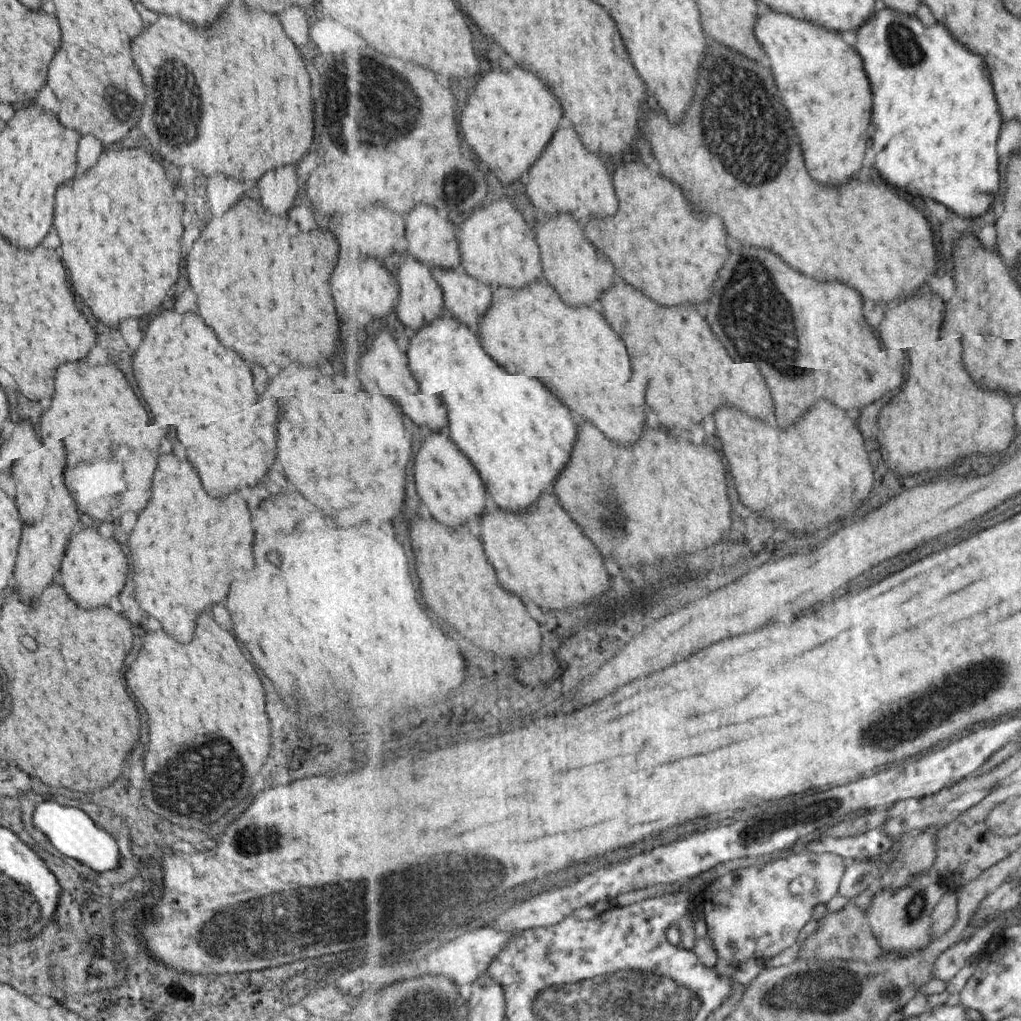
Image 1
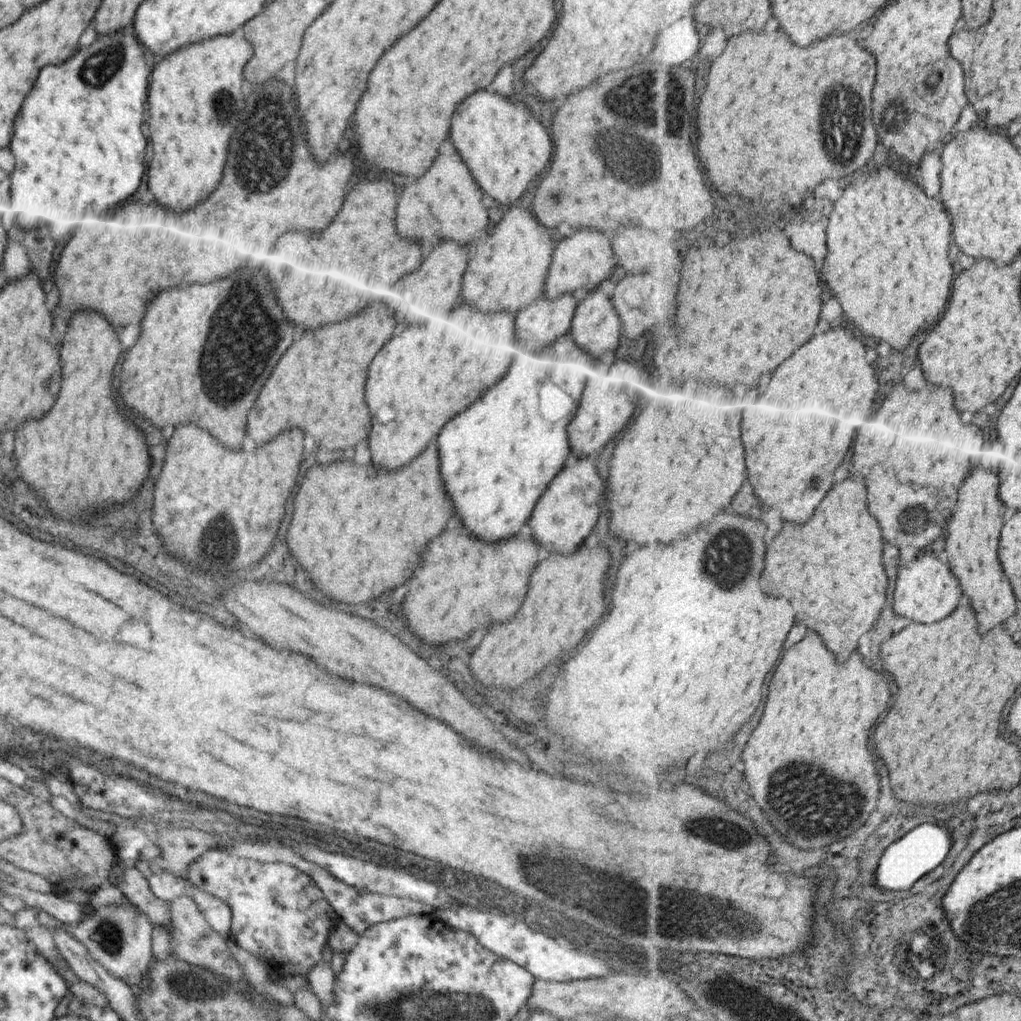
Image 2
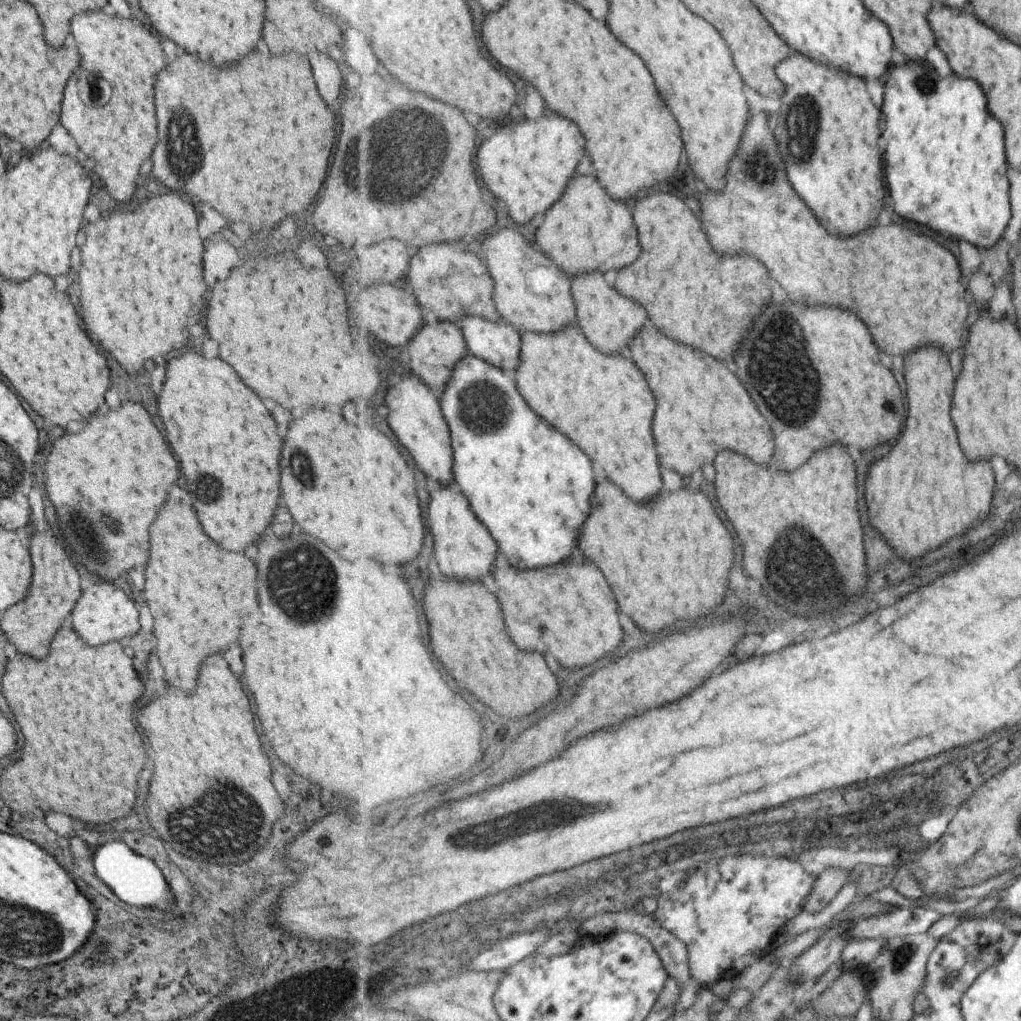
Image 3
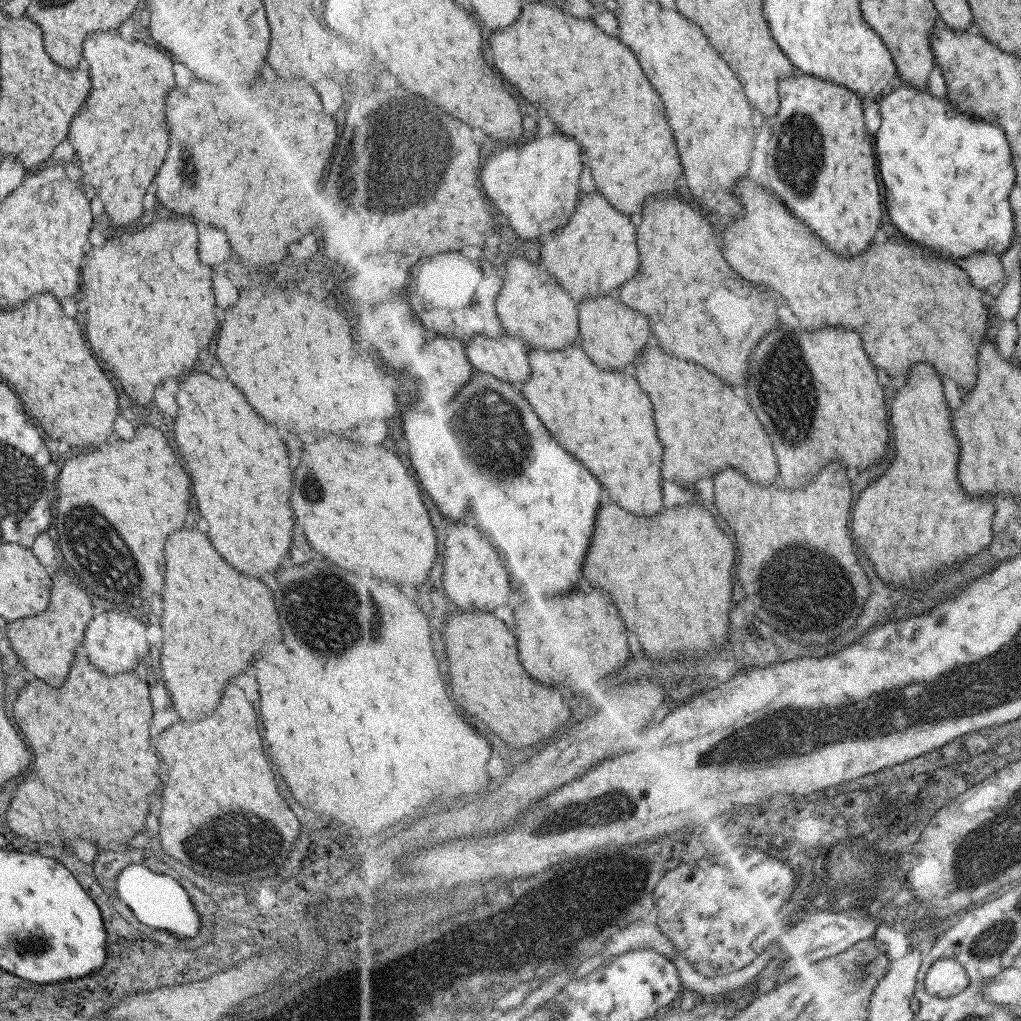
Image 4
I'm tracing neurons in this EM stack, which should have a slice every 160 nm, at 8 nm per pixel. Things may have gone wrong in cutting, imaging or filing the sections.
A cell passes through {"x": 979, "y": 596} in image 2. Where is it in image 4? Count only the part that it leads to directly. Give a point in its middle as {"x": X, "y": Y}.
{"x": 46, "y": 644}

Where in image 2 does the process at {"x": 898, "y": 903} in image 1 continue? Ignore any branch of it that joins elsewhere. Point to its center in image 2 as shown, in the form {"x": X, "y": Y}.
{"x": 118, "y": 938}

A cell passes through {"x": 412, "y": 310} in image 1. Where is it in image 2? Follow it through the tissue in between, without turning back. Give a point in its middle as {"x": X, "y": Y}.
{"x": 594, "y": 326}

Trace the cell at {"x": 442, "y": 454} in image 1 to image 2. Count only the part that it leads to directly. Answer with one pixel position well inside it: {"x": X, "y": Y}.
{"x": 563, "y": 517}

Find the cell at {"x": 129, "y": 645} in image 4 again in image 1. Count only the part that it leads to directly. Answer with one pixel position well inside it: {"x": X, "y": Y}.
{"x": 93, "y": 570}

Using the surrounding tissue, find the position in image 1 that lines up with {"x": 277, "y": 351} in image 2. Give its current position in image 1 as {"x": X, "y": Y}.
{"x": 728, "y": 353}

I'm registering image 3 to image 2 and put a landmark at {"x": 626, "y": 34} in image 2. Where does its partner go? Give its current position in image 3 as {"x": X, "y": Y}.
{"x": 399, "y": 33}

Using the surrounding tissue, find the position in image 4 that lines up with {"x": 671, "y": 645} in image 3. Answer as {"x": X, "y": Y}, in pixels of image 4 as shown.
{"x": 668, "y": 641}

